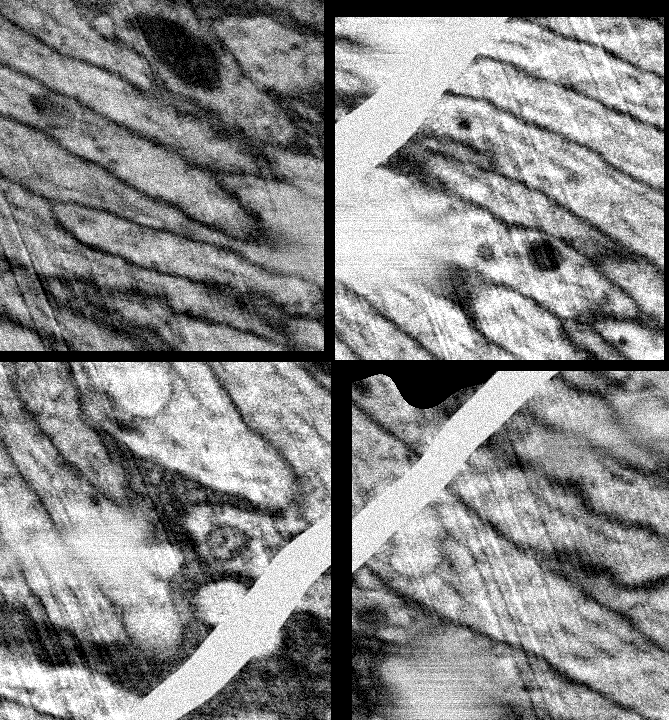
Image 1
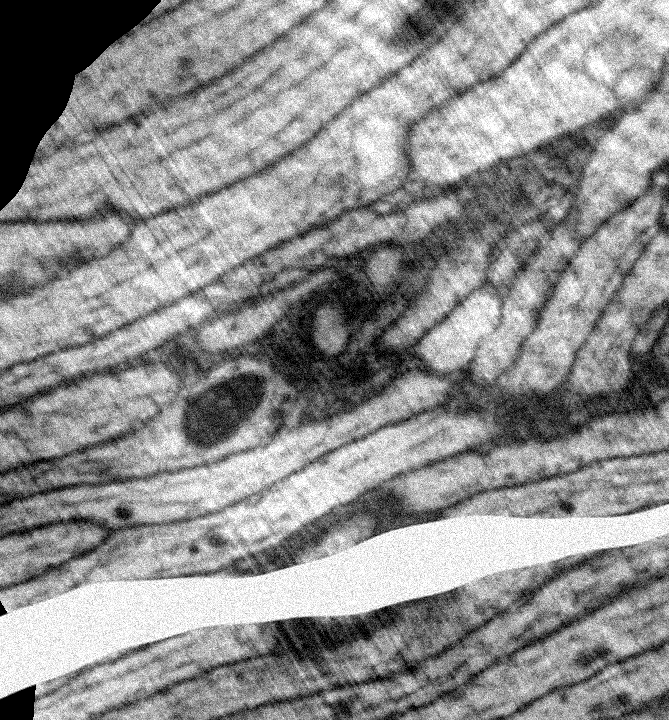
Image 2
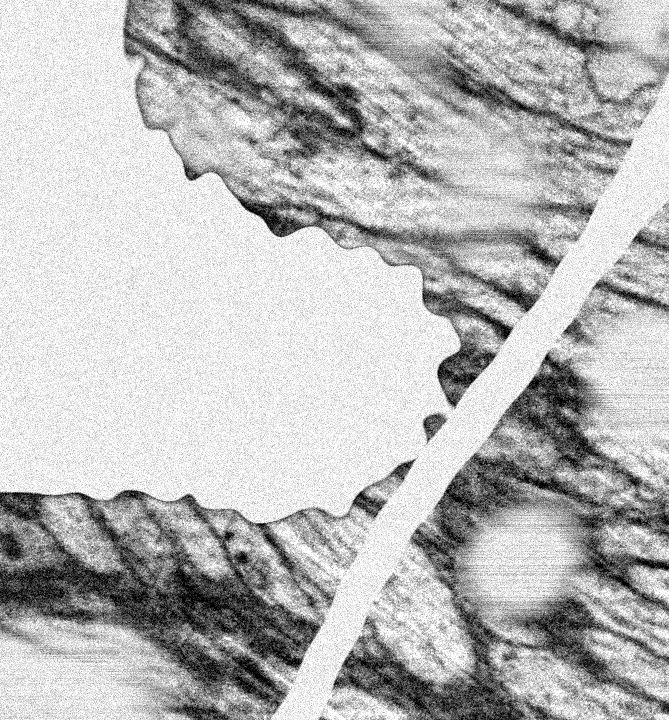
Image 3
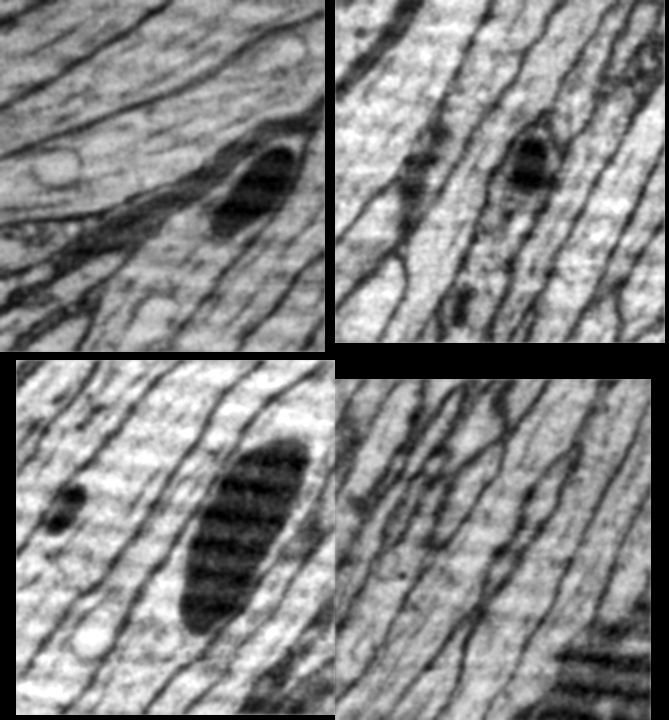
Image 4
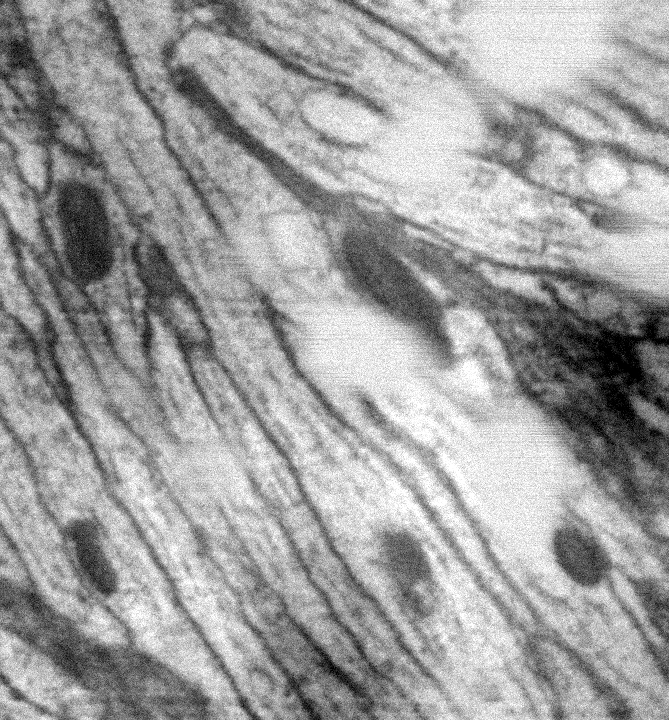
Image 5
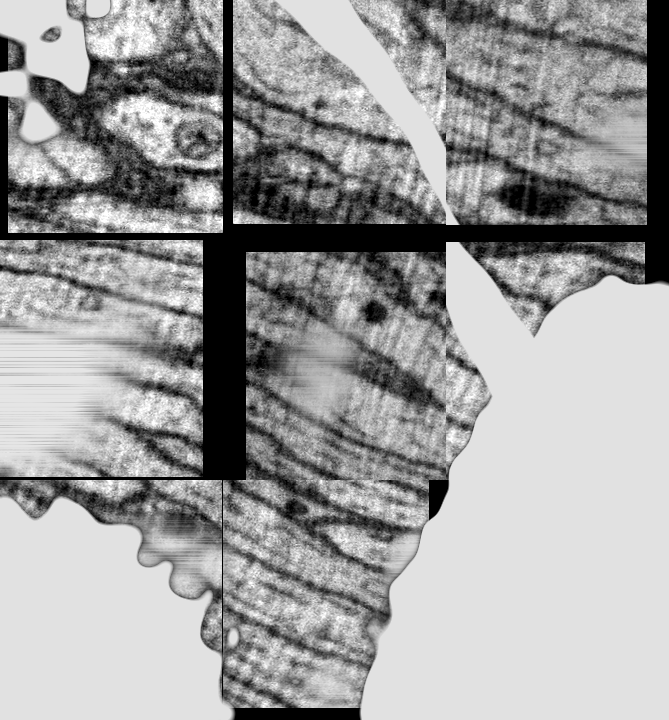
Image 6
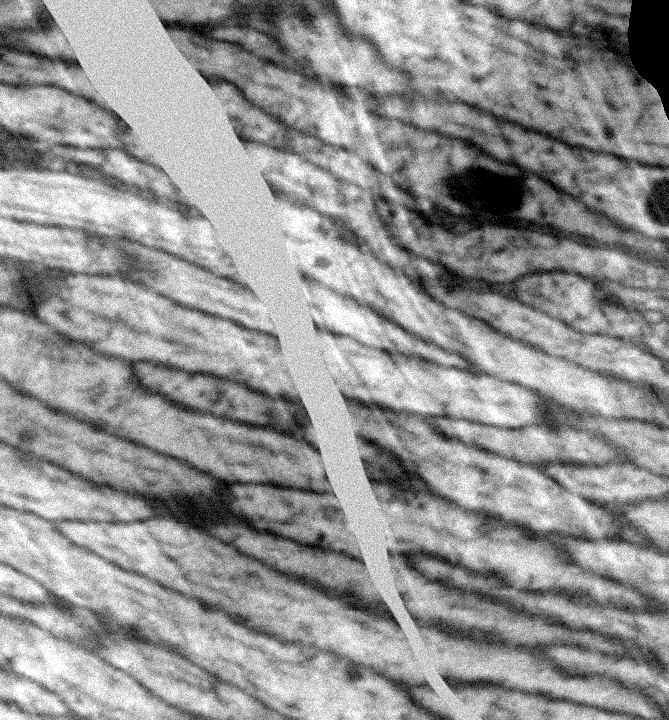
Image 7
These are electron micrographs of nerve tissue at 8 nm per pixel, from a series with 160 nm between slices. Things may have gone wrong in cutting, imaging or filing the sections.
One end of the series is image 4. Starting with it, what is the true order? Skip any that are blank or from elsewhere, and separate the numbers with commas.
4, 5, 3, 2, 1, 6, 7

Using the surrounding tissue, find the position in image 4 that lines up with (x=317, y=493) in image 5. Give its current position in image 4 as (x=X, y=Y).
(x=332, y=434)

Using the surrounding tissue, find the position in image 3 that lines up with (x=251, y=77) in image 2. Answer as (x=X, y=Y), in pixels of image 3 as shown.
(x=421, y=73)

